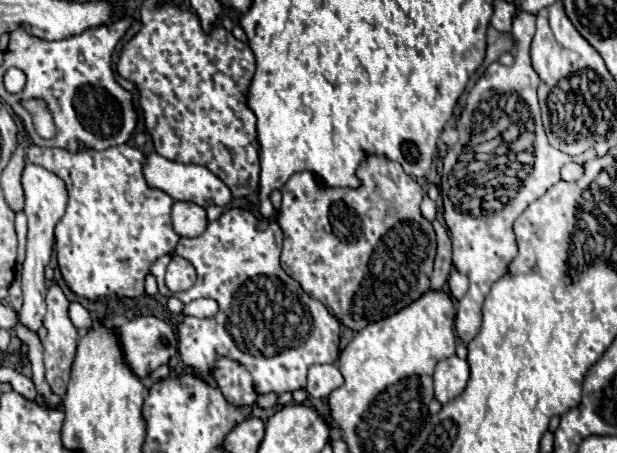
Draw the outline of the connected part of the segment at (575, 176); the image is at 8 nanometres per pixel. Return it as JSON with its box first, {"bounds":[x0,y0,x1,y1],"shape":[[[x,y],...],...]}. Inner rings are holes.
{"bounds":[561,162,585,180],"shape":[[[571,162],[571,164],[565,164],[565,166],[561,168],[561,178],[563,178],[563,180],[579,180],[579,178],[581,178],[581,172],[585,172],[583,164]]]}

